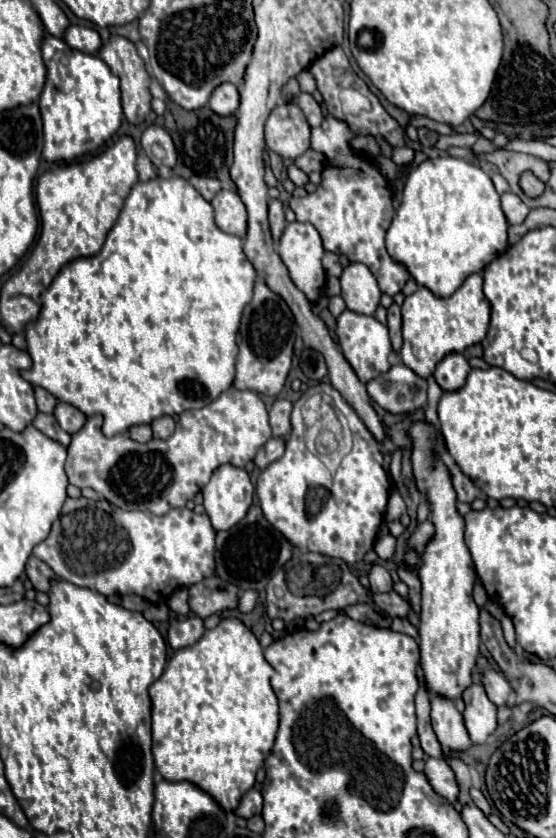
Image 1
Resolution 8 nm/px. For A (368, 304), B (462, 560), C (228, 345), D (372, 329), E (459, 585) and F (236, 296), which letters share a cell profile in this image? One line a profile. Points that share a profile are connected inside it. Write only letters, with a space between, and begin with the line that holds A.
A
B E
C F
D

